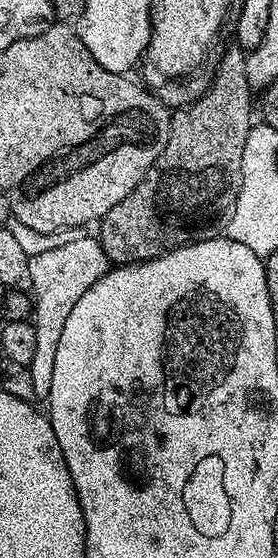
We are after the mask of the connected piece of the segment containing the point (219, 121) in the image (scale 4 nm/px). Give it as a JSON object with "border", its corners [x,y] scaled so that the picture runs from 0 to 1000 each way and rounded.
{"border":[[[849,93],[817,95],[806,102],[799,97],[784,104],[759,152],[694,186],[633,194],[615,203],[608,249],[543,305],[460,353],[435,357],[435,364],[421,364],[421,371],[396,375],[353,398],[349,427],[403,477],[532,468],[655,439],[784,425],[806,416],[817,394],[845,380],[853,349],[874,326],[867,285],[881,278],[881,249],[896,249],[910,222],[910,161],[881,134],[888,104],[871,93]]]}

